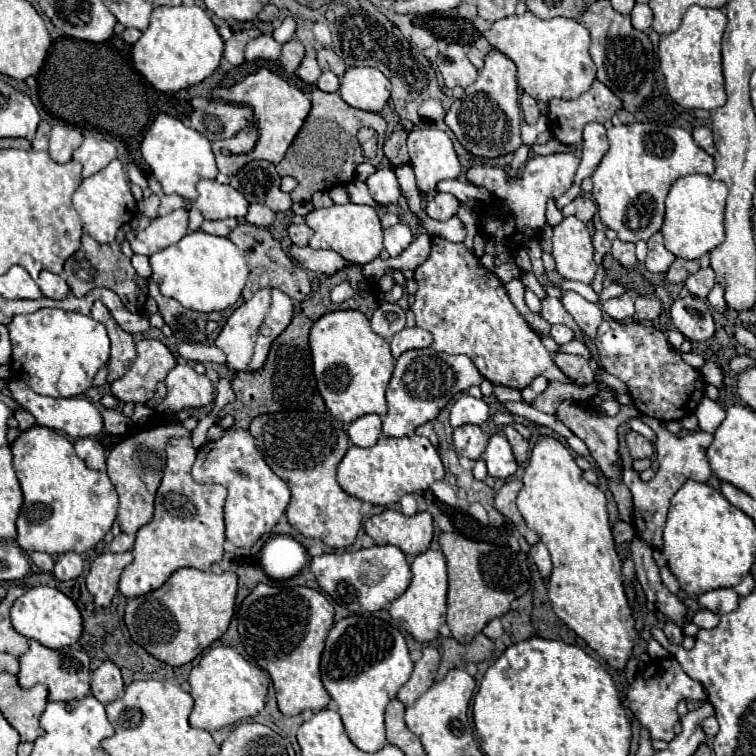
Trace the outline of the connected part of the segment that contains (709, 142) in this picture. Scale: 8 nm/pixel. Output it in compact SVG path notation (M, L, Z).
M699 126L699 128L695 128L693 130L693 138L695 138L695 142L707 152L707 154L715 154L717 150L715 150L715 144L713 144L713 134L711 134L711 130L707 128L707 126Z

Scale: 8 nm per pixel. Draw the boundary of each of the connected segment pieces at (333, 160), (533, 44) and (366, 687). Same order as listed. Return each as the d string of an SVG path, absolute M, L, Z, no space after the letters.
M313 88L311 98L313 98L311 100L313 108L311 108L303 128L299 130L297 138L293 140L289 152L276 165L276 170L280 176L293 176L297 180L297 188L291 192L293 202L311 200L311 196L317 190L331 190L339 184L353 180L353 172L355 172L357 164L365 162L361 148L359 148L359 142L357 142L357 130L363 126L377 130L378 134L377 155L374 159L369 160L370 163L376 167L384 157L383 146L385 138L387 138L387 122L379 114L363 112L363 110L347 106L337 92L327 94L327 92L321 92L319 88Z
M527 10L523 16L509 16L493 22L483 36L493 48L515 62L521 88L539 102L549 102L551 98L579 98L595 80L595 64L589 56L589 32L577 20L541 20Z
M355 614L335 622L329 630L321 656L321 680L339 706L349 740L363 752L377 752L385 746L385 708L411 672L407 642L393 624L371 614Z

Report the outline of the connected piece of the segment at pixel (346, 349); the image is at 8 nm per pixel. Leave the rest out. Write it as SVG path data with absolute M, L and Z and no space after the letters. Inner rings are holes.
M335 310L321 316L309 334L313 354L313 372L317 388L339 422L353 422L363 414L387 412L385 390L389 386L395 358L391 356L389 342L371 330L371 322L359 310Z

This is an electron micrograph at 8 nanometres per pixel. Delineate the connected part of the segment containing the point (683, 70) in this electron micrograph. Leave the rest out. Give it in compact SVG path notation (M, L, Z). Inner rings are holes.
M689 6L681 26L663 36L659 42L659 62L665 74L669 96L689 110L715 110L725 104L723 72L721 72L721 36L727 24L723 10Z

